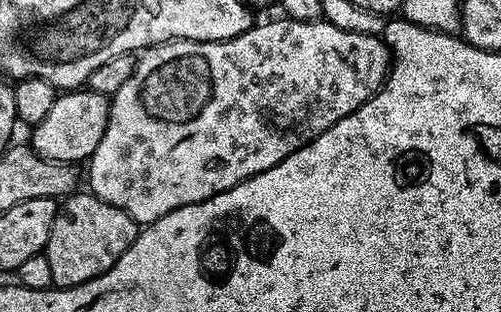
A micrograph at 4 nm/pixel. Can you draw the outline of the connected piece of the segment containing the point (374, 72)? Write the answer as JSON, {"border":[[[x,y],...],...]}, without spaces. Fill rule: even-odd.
{"border":[[[321,18],[302,22],[301,20],[272,20],[269,24],[257,23],[229,40],[168,40],[165,44],[156,44],[153,48],[145,48],[136,56],[136,65],[122,85],[122,90],[110,97],[106,134],[102,134],[102,142],[98,142],[98,150],[94,150],[91,160],[87,161],[88,184],[93,196],[110,206],[118,206],[137,225],[147,226],[158,218],[178,210],[182,206],[201,204],[219,192],[230,190],[246,178],[258,174],[262,170],[270,170],[282,158],[294,154],[302,146],[306,146],[318,134],[330,130],[334,122],[354,114],[372,96],[376,95],[388,78],[390,67],[390,49],[380,36],[370,34],[354,34],[350,30],[338,30],[338,26],[329,24]]]}

